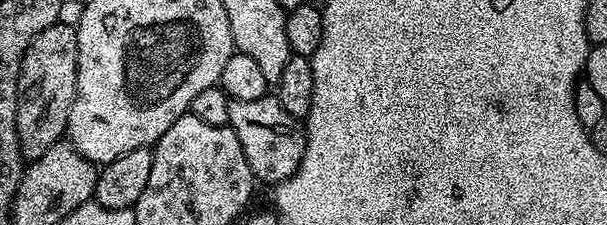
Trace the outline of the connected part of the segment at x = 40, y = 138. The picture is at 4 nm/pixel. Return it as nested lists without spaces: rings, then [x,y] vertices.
[[[61,22],[33,38],[22,58],[18,74],[17,134],[19,148],[28,161],[41,158],[49,146],[66,133],[69,110],[75,101],[77,36],[74,26]]]

